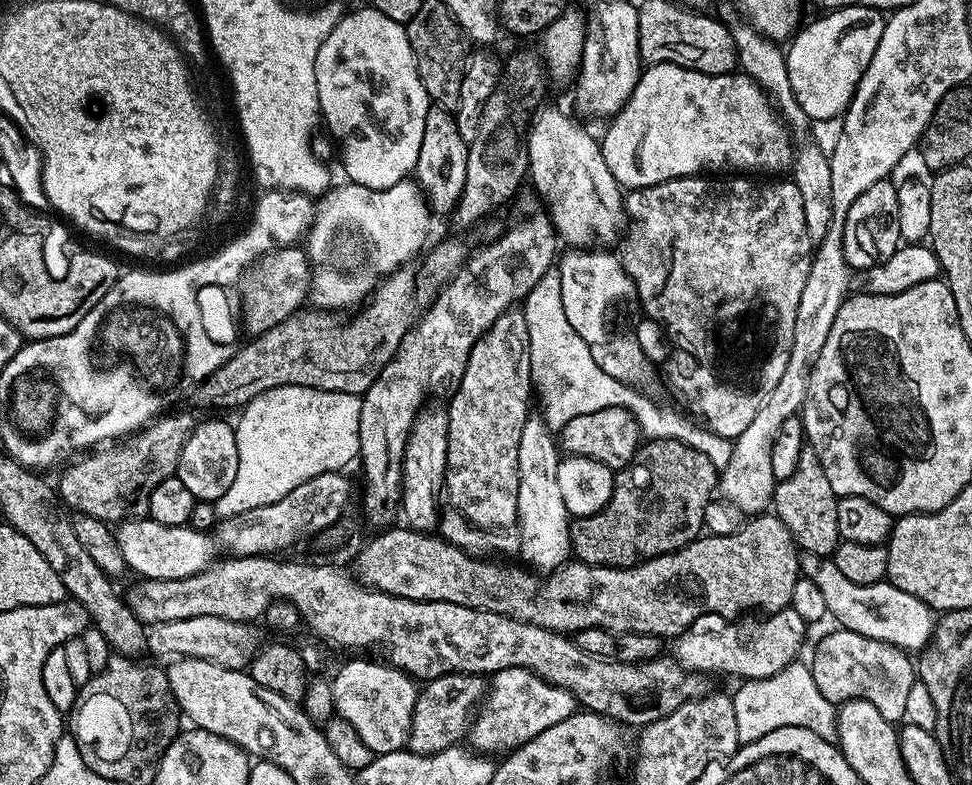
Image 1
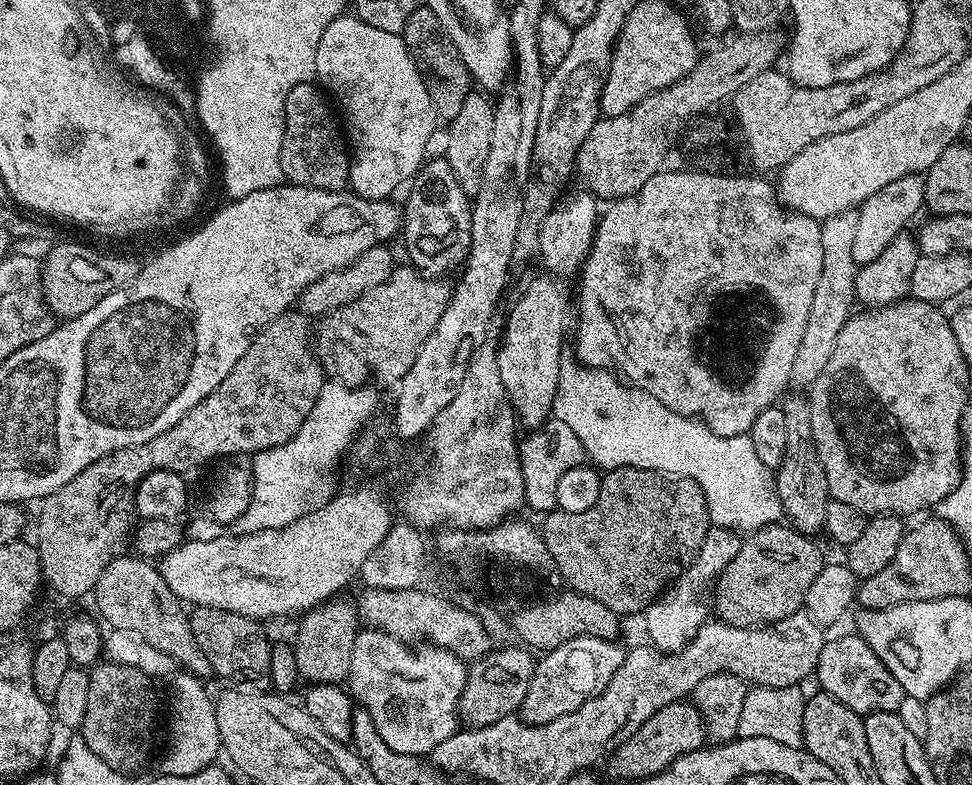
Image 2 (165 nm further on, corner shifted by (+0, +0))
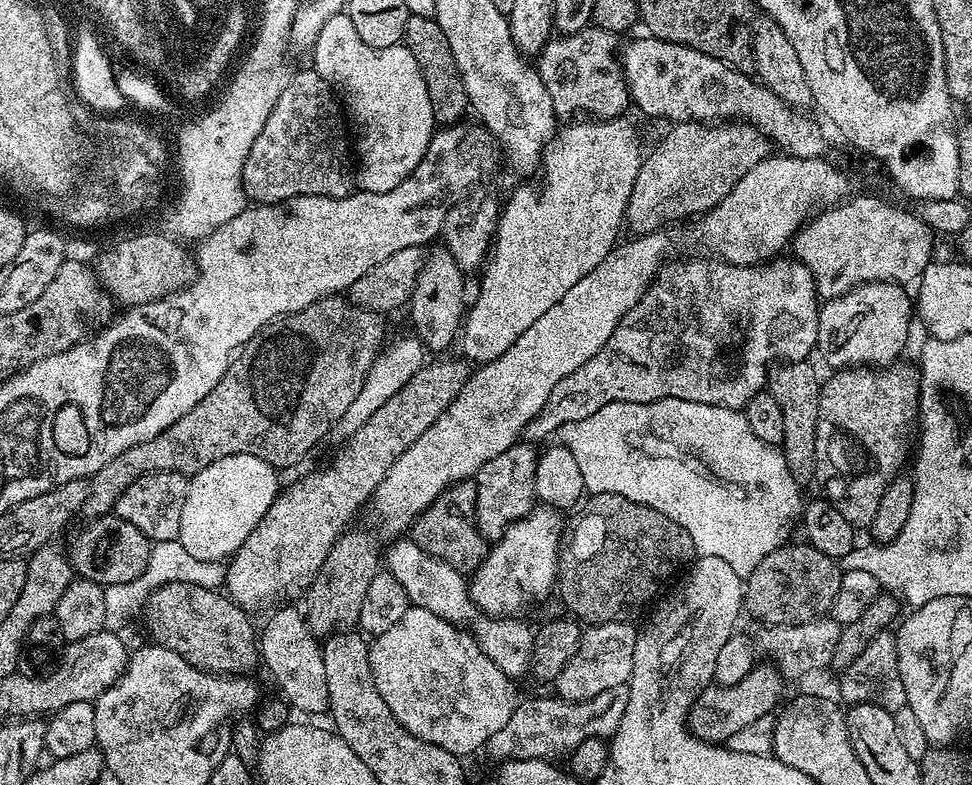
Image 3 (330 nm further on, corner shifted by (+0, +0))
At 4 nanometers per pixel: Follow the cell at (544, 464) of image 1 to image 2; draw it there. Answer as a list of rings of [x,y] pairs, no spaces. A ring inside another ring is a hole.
[[[551,275],[536,276],[524,288],[524,293],[512,304],[508,321],[504,324],[504,337],[498,340],[498,374],[502,374],[502,386],[510,397],[514,415],[525,429],[541,428],[552,416],[552,403],[558,390],[558,374],[564,352],[564,327],[568,324],[568,300]]]

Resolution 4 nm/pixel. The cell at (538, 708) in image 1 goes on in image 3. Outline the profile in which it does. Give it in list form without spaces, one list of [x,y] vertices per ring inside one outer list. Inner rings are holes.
[[[624,620],[585,627],[574,658],[566,662],[566,666],[554,681],[554,687],[560,691],[557,692],[559,699],[589,700],[611,688],[625,687],[632,677],[637,635],[637,629],[632,629]]]

